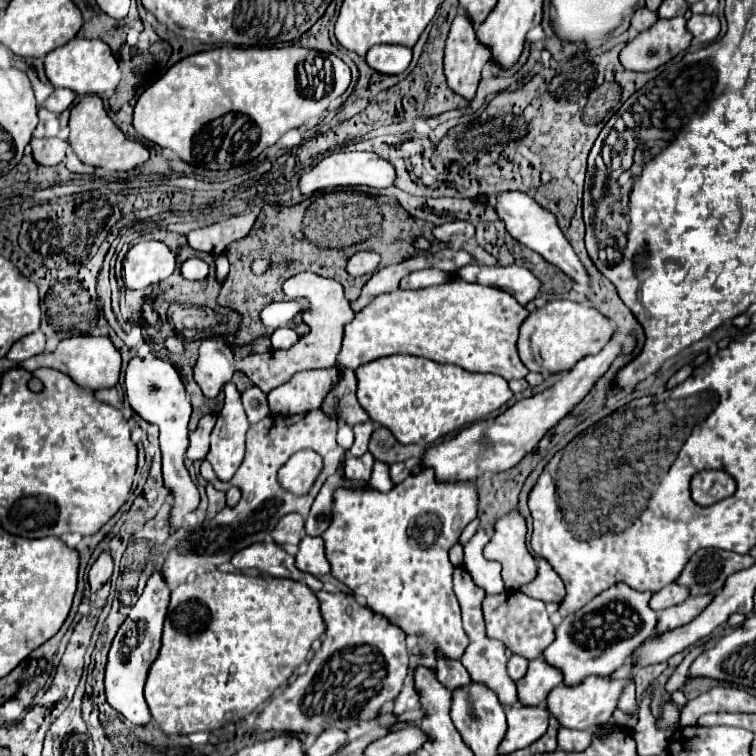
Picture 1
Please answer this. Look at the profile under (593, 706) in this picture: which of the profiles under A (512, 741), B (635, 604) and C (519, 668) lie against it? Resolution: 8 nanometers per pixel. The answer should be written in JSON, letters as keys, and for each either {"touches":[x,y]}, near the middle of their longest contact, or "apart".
{"A":{"touches":[548,710]},"B":{"touches":[584,678]},"C":"apart"}

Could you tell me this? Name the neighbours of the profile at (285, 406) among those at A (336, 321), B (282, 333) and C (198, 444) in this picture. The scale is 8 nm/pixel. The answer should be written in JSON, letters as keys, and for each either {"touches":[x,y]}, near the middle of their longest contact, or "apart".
{"A":{"touches":[298,372]},"B":"apart","C":"apart"}

